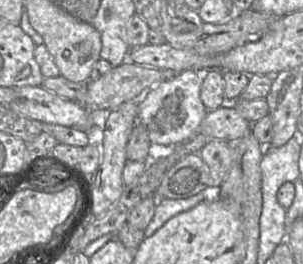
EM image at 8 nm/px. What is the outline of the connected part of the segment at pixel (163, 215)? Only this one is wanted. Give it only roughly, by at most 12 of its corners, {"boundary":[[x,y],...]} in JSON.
{"boundary":[[206,188],[184,199],[158,199],[144,230],[153,235],[170,218],[211,198],[218,188]]}

